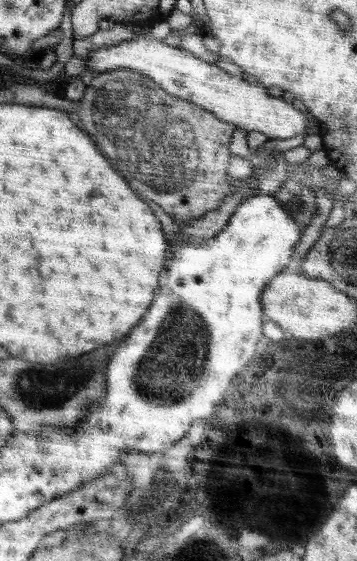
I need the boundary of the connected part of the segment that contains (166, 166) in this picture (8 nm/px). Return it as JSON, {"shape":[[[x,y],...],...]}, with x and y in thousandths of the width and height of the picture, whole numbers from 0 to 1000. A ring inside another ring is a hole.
{"shape":[[[364,121],[275,132],[261,137],[255,152],[241,155],[221,184],[204,184],[188,175],[176,175],[176,182],[182,185],[171,185],[165,196],[188,200],[199,210],[227,210],[238,232],[266,246],[266,257],[305,278],[311,292],[328,296],[322,303],[333,303],[361,332],[389,342],[384,349],[434,358],[468,381],[510,398],[555,390],[613,371],[639,349],[689,332],[717,332],[734,348],[765,348],[815,310],[807,287],[787,282],[756,308],[723,303],[689,319],[639,321],[636,298],[650,282],[641,255],[664,225],[613,214],[594,200],[538,182],[468,168],[429,141]]]}

